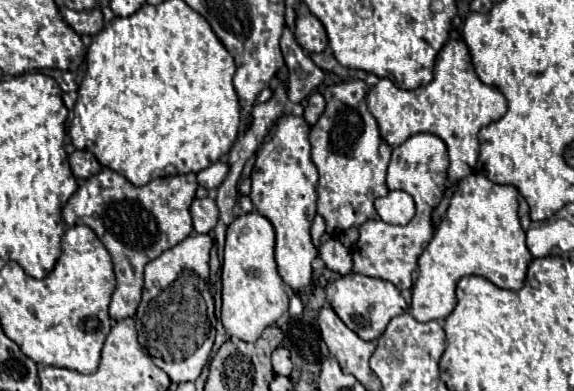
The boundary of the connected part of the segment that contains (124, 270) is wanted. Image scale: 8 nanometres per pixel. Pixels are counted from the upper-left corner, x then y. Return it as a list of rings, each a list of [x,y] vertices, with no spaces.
[[[102,168],[98,176],[84,180],[64,206],[62,218],[65,224],[68,227],[77,224],[90,226],[112,256],[116,270],[116,290],[110,302],[112,320],[136,314],[144,286],[144,266],[192,234],[190,204],[196,188],[196,174],[166,176],[144,186],[134,186],[122,174]]]

